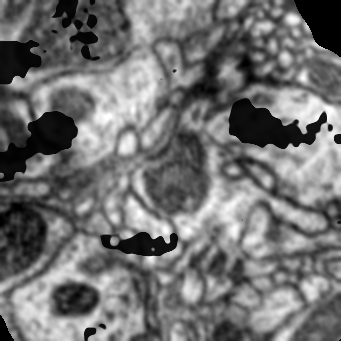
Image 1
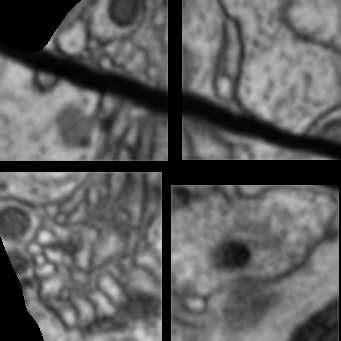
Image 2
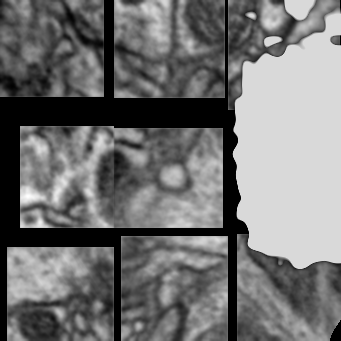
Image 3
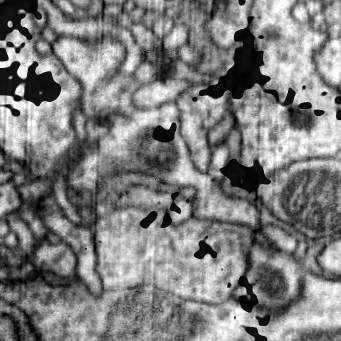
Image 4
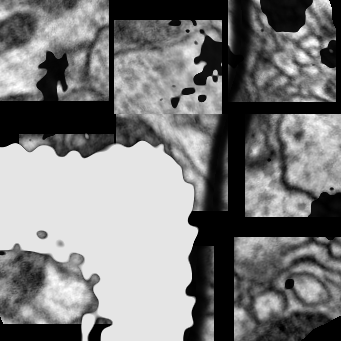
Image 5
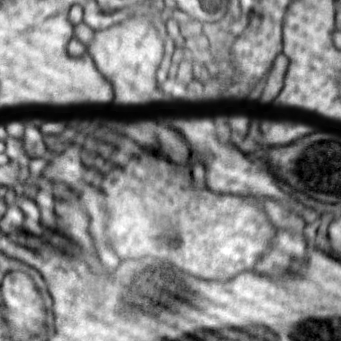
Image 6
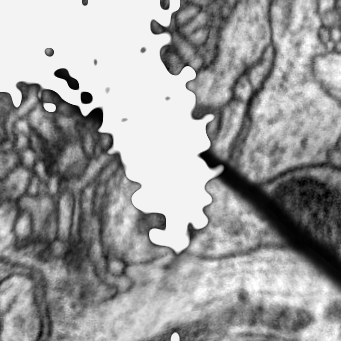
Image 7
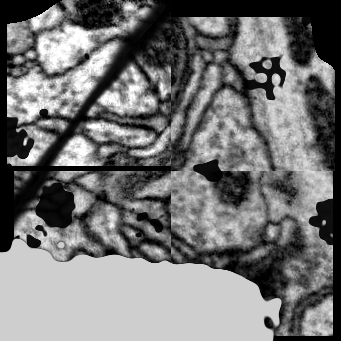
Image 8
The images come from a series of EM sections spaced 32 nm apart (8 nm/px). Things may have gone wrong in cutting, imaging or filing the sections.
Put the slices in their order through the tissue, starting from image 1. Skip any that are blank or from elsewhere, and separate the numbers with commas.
1, 3, 4, 5, 6, 2, 8, 7

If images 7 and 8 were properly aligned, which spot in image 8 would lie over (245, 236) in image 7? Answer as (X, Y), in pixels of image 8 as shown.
(245, 143)

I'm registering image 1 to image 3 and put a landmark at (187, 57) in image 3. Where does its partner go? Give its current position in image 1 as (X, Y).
(67, 215)

